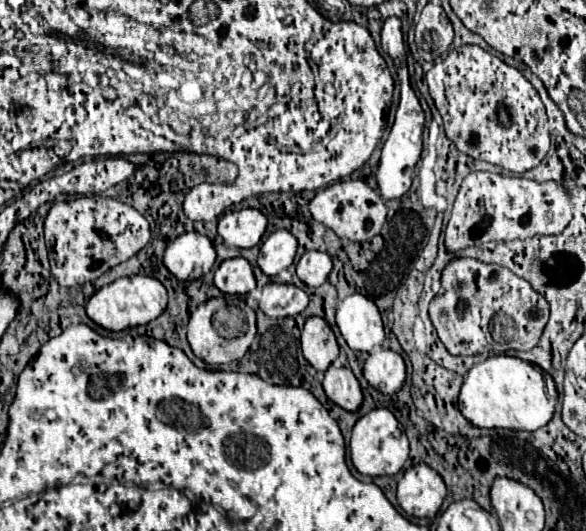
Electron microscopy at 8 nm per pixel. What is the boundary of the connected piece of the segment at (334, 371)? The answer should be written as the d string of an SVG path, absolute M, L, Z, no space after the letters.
M330 366L324 374L322 386L324 386L328 400L334 402L336 406L348 412L356 412L362 406L364 398L362 398L360 384L356 376L352 374L352 370L344 366Z

